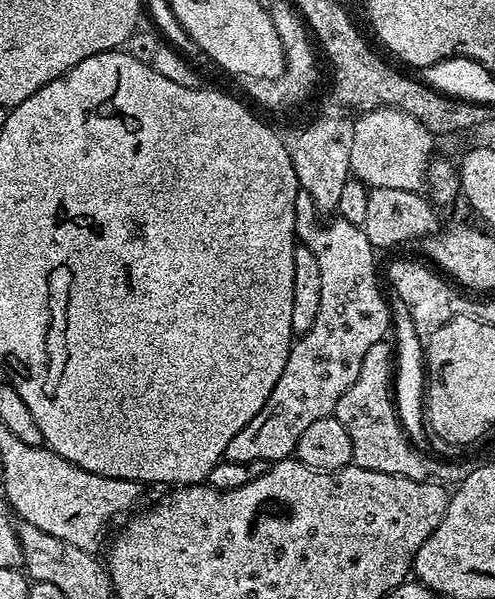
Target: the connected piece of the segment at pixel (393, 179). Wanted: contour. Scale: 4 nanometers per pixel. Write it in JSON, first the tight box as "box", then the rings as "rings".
{"box":[350,108,436,192],"rings":[[[376,108],[363,112],[354,120],[352,134],[352,154],[350,171],[353,179],[362,181],[368,188],[387,188],[388,190],[408,190],[417,192],[428,180],[428,169],[435,155],[436,136],[426,129],[412,114],[404,113],[398,108]]]}

